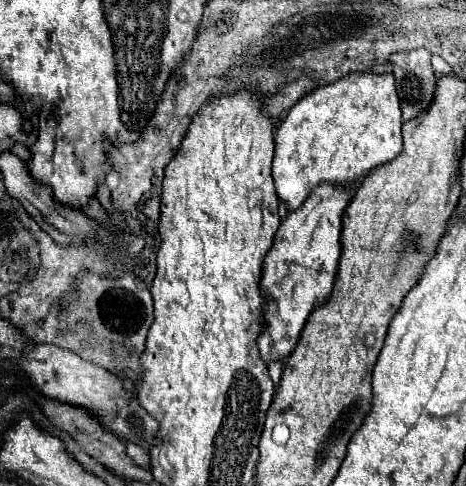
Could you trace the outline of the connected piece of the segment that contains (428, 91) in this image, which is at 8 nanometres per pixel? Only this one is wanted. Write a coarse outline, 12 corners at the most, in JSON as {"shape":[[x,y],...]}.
{"shape":[[427,49],[399,51],[393,65],[403,121],[429,109],[439,77]]}

